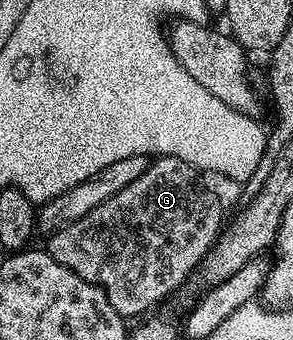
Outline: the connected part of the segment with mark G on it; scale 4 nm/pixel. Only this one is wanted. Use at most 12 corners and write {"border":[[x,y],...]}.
{"border":[[157,157],[45,251],[122,317],[223,231],[199,169]]}

